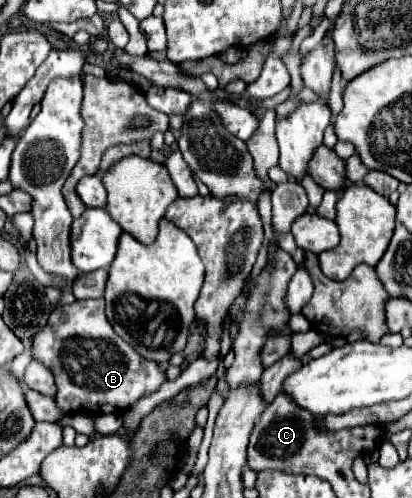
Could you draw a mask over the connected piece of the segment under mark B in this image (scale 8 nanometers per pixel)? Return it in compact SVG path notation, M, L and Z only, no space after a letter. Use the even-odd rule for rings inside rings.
M84 299L58 307L50 315L48 325L34 339L34 359L52 369L58 387L56 403L64 413L124 413L140 397L158 391L158 387L166 381L166 373L158 363L144 359L128 343L124 343L120 335L116 335L112 323L108 323L104 315L102 299Z

